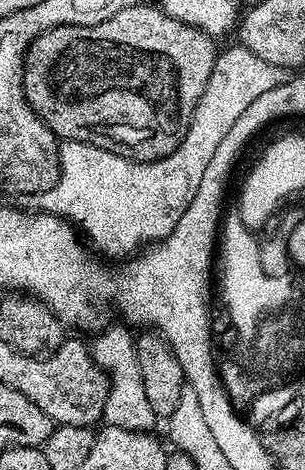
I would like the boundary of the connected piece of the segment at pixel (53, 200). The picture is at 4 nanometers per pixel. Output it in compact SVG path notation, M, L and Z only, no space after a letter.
M243 46L235 47L228 49L227 52L219 51L218 61L214 63L214 69L208 78L208 86L204 86L204 94L190 119L188 134L182 139L180 146L172 150L172 154L159 160L143 162L117 156L108 150L100 150L79 140L61 141L58 146L58 160L62 163L62 173L58 175L58 181L56 186L52 186L52 190L37 197L36 203L39 204L37 207L43 213L69 220L89 241L93 251L103 257L126 258L139 251L138 244L149 246L165 240L180 222L184 210L188 210L192 198L196 198L196 190L200 190L200 178L204 178L204 170L208 170L212 154L216 154L220 141L228 135L228 130L232 130L232 118L240 118L240 114L248 110L248 106L255 98L260 98L260 94L272 90L272 86L280 86L288 78L287 69L270 65Z

